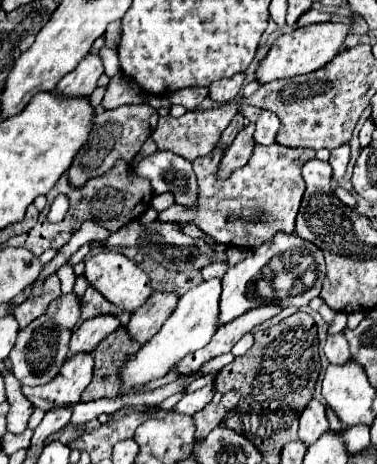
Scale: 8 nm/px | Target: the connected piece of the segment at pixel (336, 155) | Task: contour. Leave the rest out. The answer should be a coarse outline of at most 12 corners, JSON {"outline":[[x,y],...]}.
{"outline":[[349,145],[331,151],[329,165],[333,179],[345,175],[349,163]]}

